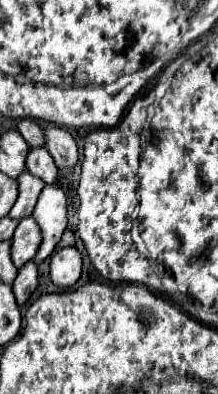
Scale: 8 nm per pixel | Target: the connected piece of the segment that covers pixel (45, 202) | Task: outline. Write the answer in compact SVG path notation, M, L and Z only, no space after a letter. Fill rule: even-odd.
M58 183L46 185L38 197L34 219L42 229L42 245L34 257L36 263L44 261L60 241L66 229L66 213L68 213L68 197Z

